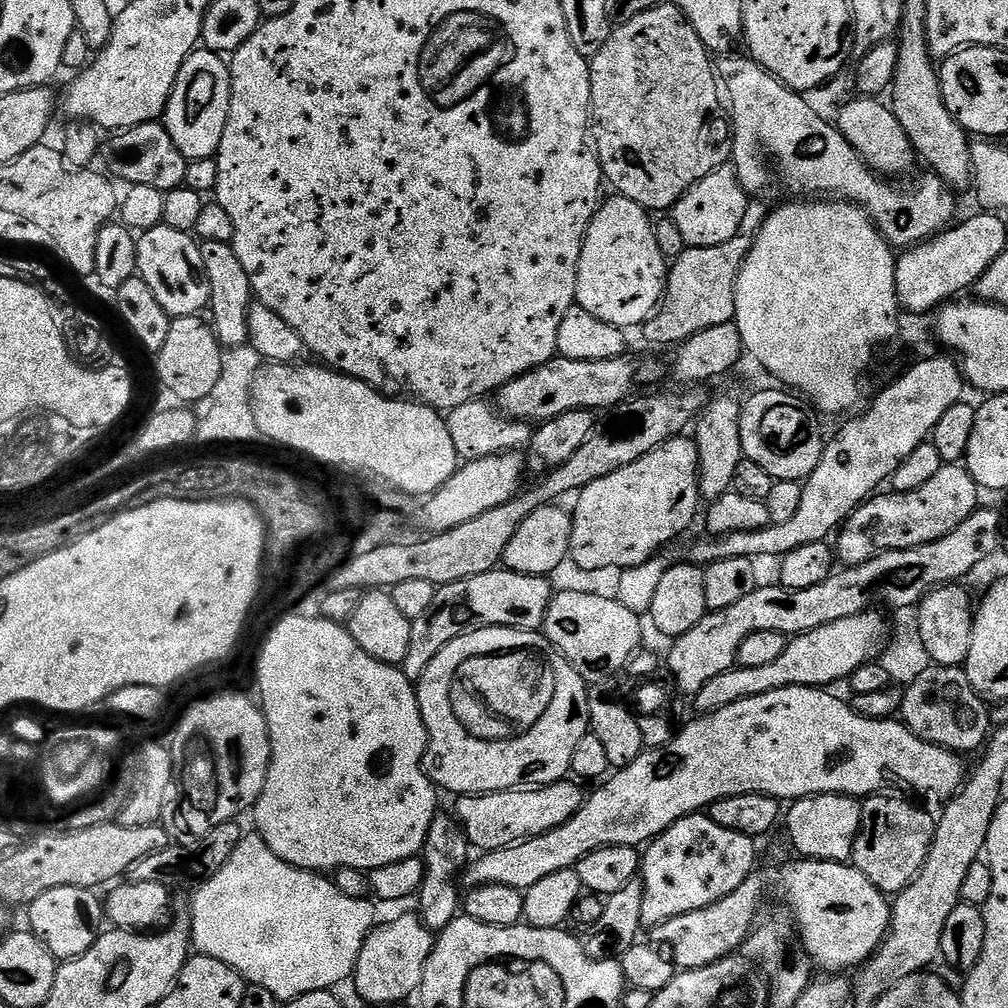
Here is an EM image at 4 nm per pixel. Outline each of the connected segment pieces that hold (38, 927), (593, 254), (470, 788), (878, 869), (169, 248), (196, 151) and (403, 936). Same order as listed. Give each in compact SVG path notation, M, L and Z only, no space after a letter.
M58 886L54 890L46 890L46 894L38 894L38 898L27 905L27 927L47 946L57 961L72 960L75 956L86 954L86 950L90 950L96 941L96 919L102 916L102 900L96 895L95 891L86 888Z
M612 194L597 208L584 235L576 271L576 304L611 327L630 330L647 325L664 299L670 264L658 250L651 218L649 209L638 202Z
M483 628L477 632L466 634L462 638L454 638L426 666L422 678L415 685L416 697L424 725L428 731L428 751L424 757L424 770L428 773L429 780L437 789L453 792L453 797L485 796L491 792L510 792L521 786L535 786L545 788L548 784L557 784L571 773L570 758L574 758L574 749L584 736L589 735L588 698L589 685L566 662L561 652L552 647L548 637L540 632L527 632L517 628Z
M877 794L863 801L860 809L860 833L852 851L851 863L874 887L885 894L898 894L922 870L930 854L932 839L936 833L936 820L928 812L895 800L892 794Z
M165 223L148 231L141 231L136 241L136 271L144 279L146 286L154 290L158 306L162 306L162 310L166 310L166 314L170 317L199 316L209 307L210 282L206 278L206 266L202 266L200 244L187 232L174 230Z
M207 50L193 51L186 58L176 79L176 85L168 95L162 123L168 129L174 146L190 162L211 160L215 157L226 130L226 118L232 97L232 74L223 55Z
M419 915L400 916L383 924L373 928L366 938L354 973L356 992L368 1004L396 1004L407 996L415 997L434 947L434 934L420 921Z

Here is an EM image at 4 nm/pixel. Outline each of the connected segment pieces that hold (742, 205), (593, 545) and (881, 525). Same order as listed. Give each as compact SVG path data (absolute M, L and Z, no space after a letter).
M725 166L699 180L671 209L670 218L678 230L682 230L682 238L687 247L709 248L730 242L730 238L740 233L749 203L750 197L738 182L735 171Z
M684 439L667 440L661 448L656 448L650 454L638 458L638 462L614 474L606 474L606 478L598 478L598 482L590 482L590 486L579 489L575 497L576 509L571 509L570 512L572 533L568 555L571 563L576 563L584 572L633 568L653 559L663 544L668 544L675 536L682 535L695 522L696 511L699 510L700 504L702 508L698 450L695 439Z
M959 463L945 464L938 474L934 474L934 478L930 478L930 482L926 482L926 486L918 486L918 490L889 491L888 496L884 495L877 494L871 500L864 501L839 529L834 552L841 565L865 564L879 552L917 548L926 542L946 538L946 534L955 532L982 504L982 492L976 479L968 473L967 467Z

